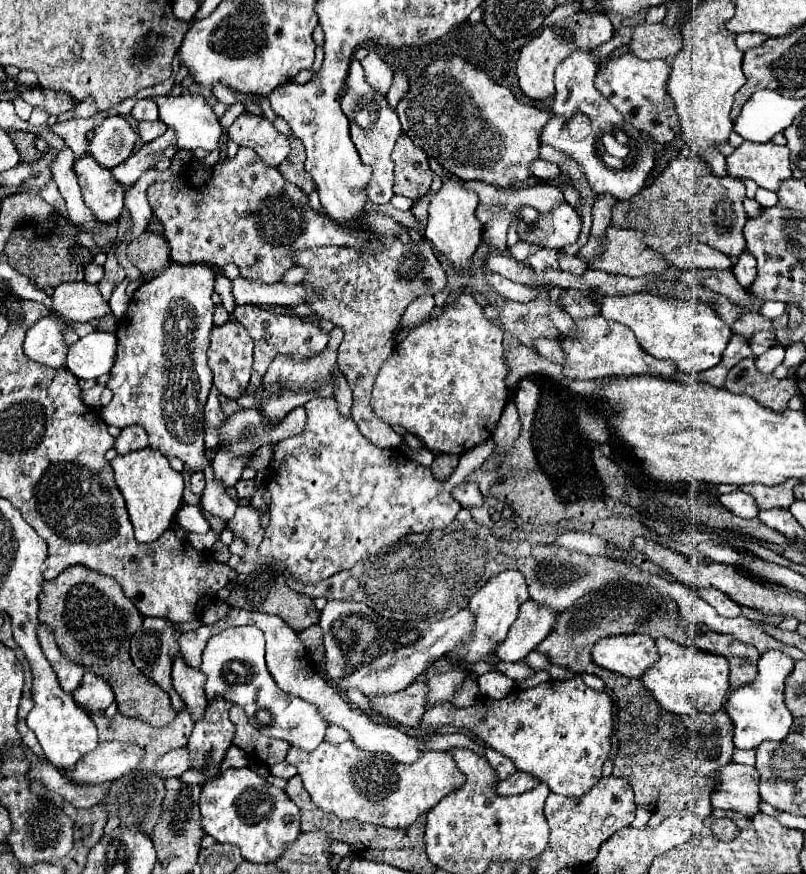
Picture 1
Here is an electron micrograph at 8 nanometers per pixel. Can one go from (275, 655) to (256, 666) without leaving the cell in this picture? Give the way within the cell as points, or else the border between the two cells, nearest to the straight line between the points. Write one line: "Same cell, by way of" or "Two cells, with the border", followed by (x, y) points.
Two cells, with the border (247, 626), (256, 626), (262, 631), (265, 637), (265, 660), (268, 671), (274, 678), (276, 685), (288, 694)

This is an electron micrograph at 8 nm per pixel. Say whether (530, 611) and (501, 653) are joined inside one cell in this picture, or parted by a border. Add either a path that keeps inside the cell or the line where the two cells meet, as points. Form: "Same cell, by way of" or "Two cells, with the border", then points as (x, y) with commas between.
Same cell, by way of (519, 632)

